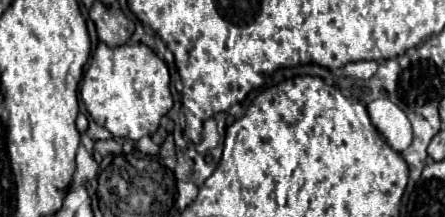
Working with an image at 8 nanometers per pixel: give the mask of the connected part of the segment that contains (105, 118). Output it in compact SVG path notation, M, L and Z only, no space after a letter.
M100 42L84 74L80 96L94 122L110 130L114 138L140 140L142 136L152 136L160 118L172 108L168 66L146 44L110 48Z

